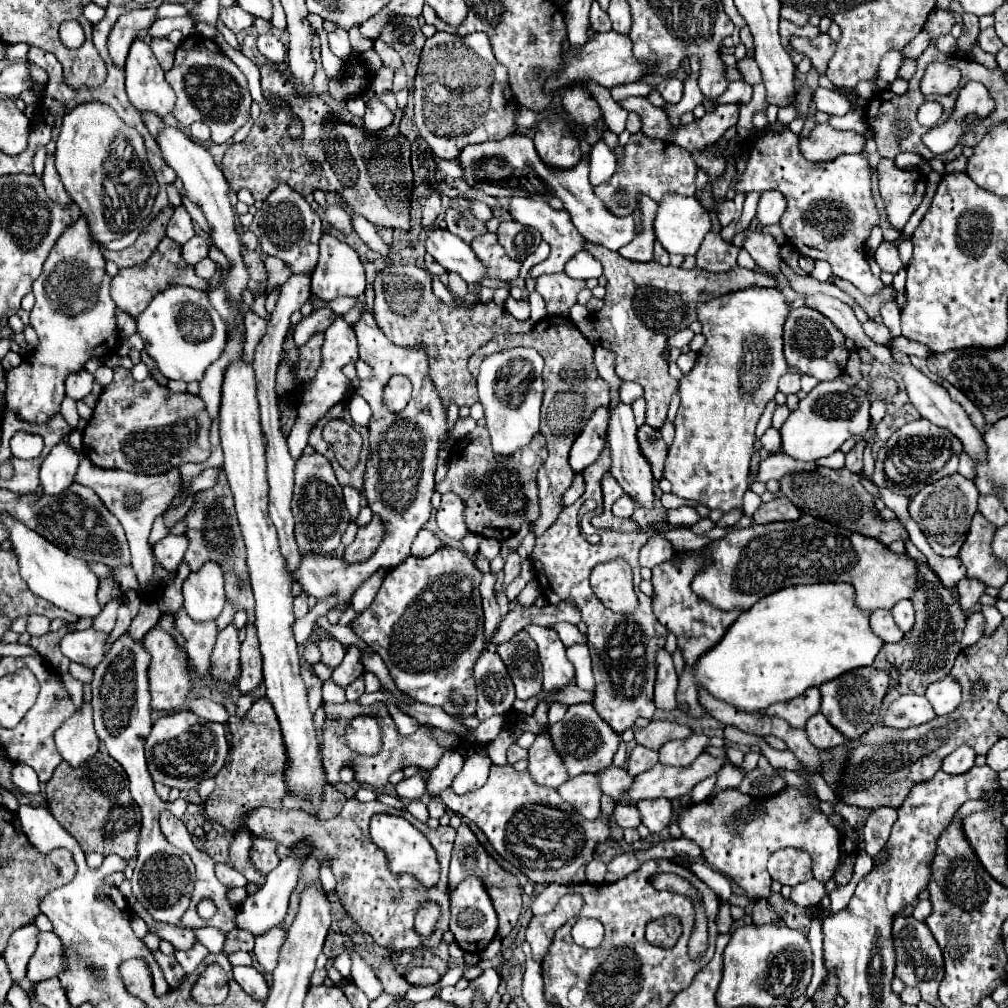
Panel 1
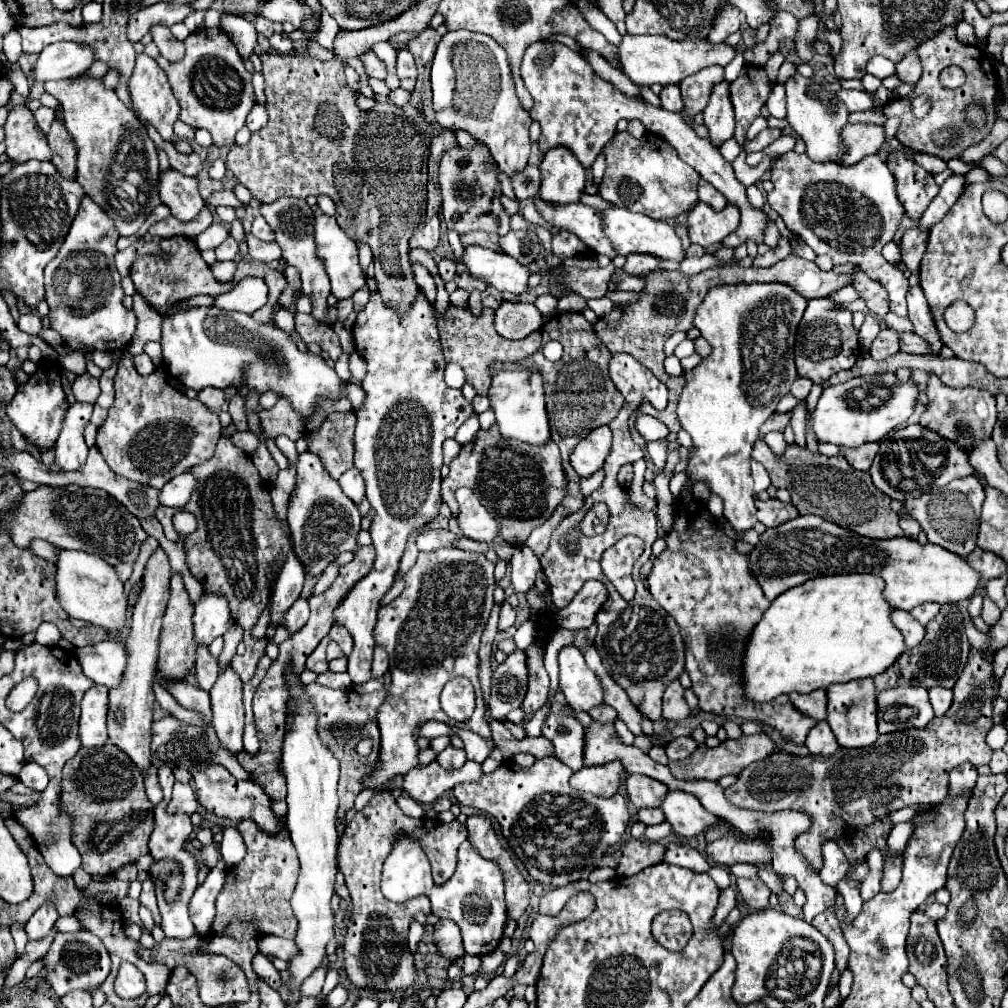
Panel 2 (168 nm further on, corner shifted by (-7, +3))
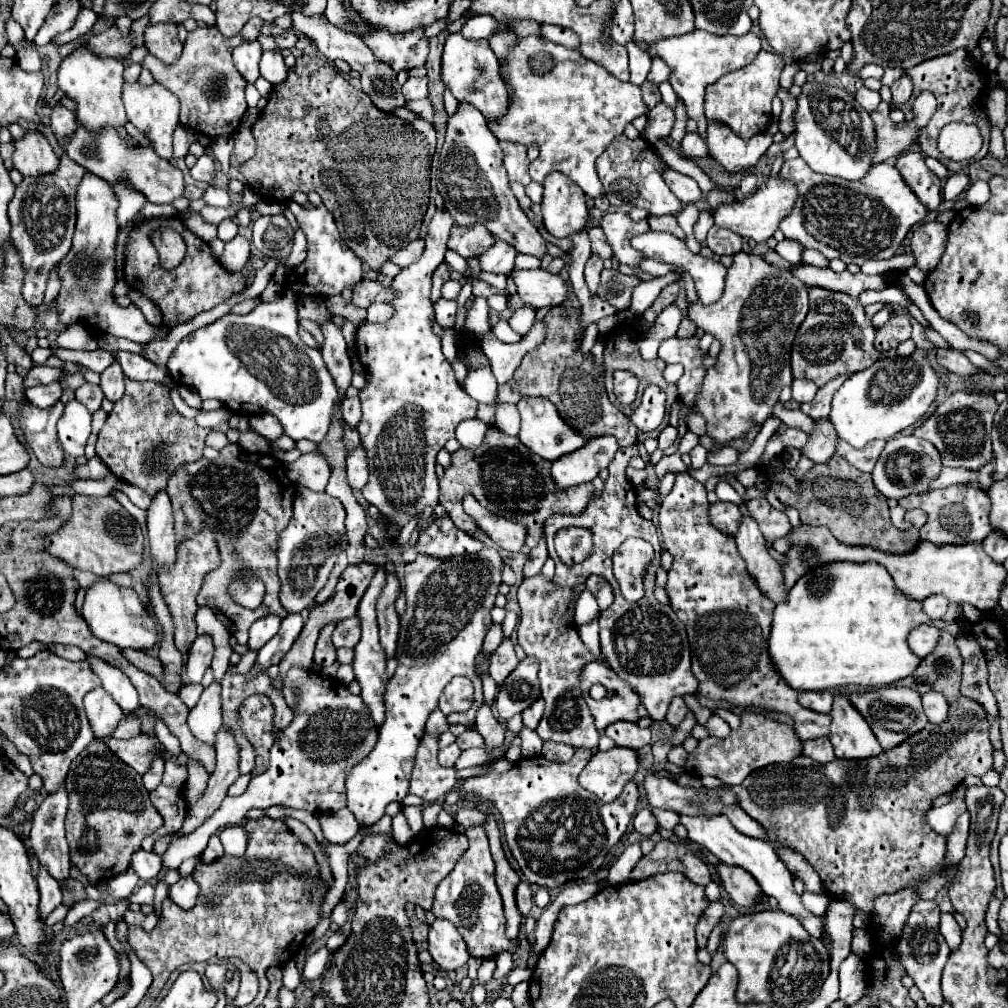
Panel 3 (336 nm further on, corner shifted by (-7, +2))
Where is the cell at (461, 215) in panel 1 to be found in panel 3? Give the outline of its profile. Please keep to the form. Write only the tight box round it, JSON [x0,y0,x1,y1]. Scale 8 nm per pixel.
[438,103,546,257]

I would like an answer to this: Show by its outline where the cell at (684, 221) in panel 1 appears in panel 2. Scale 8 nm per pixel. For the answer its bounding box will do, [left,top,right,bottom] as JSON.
[686,202,740,248]

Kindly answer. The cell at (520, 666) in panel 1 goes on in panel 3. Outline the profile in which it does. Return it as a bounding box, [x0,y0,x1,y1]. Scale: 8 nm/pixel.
[522,699,544,729]

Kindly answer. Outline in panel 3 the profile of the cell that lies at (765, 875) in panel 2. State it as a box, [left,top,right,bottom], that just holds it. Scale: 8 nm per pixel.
[680,815,824,939]

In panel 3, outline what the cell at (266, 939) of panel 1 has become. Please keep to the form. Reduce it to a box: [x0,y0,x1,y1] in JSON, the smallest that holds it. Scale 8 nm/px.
[282,959,300,991]

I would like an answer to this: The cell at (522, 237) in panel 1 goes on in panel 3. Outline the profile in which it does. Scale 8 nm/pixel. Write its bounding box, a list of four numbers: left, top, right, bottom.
[478,241,518,273]

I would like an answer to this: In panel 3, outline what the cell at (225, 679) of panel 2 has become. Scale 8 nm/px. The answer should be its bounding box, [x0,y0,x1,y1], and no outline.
[170,727,238,837]

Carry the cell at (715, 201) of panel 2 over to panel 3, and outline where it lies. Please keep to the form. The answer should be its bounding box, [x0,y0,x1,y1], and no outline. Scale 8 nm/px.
[662,167,702,203]

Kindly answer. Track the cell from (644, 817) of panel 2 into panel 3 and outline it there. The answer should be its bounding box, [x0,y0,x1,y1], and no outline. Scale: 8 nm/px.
[654,809,680,829]

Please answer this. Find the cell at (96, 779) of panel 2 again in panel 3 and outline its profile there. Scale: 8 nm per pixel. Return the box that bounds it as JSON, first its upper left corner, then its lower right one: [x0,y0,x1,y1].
[66,741,162,881]

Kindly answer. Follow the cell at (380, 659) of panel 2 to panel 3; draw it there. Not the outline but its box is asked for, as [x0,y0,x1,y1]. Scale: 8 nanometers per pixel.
[376,573,400,657]

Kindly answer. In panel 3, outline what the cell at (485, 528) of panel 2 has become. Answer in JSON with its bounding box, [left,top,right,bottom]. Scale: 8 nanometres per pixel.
[462,495,526,552]

